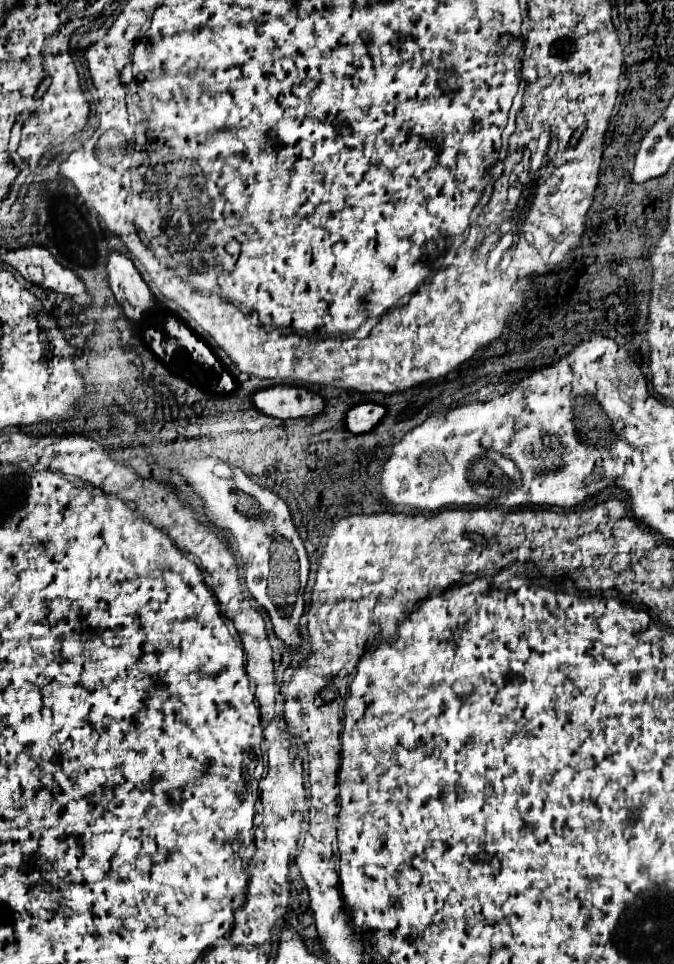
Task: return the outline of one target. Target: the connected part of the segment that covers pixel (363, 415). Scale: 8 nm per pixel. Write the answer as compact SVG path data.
M362 403L348 411L346 427L352 433L374 431L374 427L378 425L378 419L382 419L382 415L386 415L386 407L376 405L376 403Z

